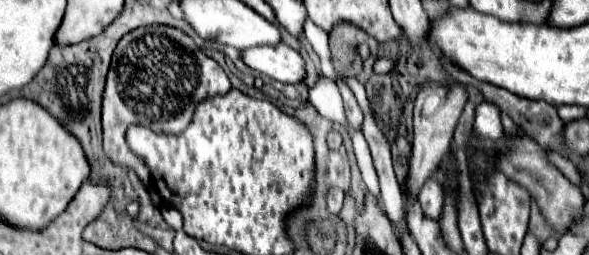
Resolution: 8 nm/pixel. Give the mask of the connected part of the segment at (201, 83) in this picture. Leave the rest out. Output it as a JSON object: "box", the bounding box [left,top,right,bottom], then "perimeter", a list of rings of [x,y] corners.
{"box":[101,25,231,185],"perimeter":[[[147,25],[129,31],[117,43],[105,79],[101,115],[105,155],[115,165],[133,169],[137,177],[149,185],[151,173],[147,165],[135,157],[125,143],[127,125],[141,123],[155,133],[183,133],[191,123],[199,99],[227,93],[229,89],[231,83],[221,65],[205,55],[185,31],[171,25]]]}

